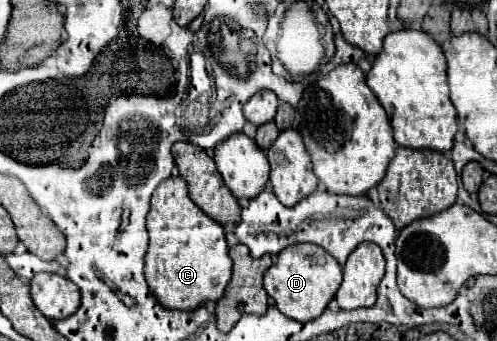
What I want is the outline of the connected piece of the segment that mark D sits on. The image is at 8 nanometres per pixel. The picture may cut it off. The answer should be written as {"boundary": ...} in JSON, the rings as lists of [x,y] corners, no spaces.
{"boundary":[[[288,246],[282,254],[276,256],[274,266],[264,274],[264,288],[268,296],[276,302],[276,308],[298,322],[310,322],[318,318],[328,302],[334,298],[338,286],[342,284],[342,268],[340,264],[320,246]]]}

